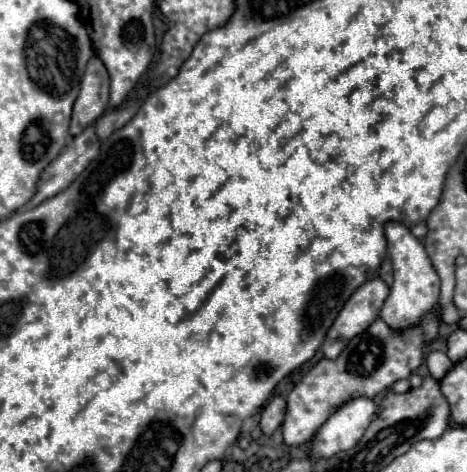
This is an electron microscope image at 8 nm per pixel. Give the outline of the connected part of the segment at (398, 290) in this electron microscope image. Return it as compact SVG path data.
M390 221L384 225L384 235L388 241L388 253L392 259L394 269L394 285L390 289L388 299L384 301L384 307L380 311L380 317L392 327L392 329L404 329L416 325L424 311L430 311L438 303L440 295L440 277L432 267L430 257L424 251L424 245L410 233L410 229L402 223Z

